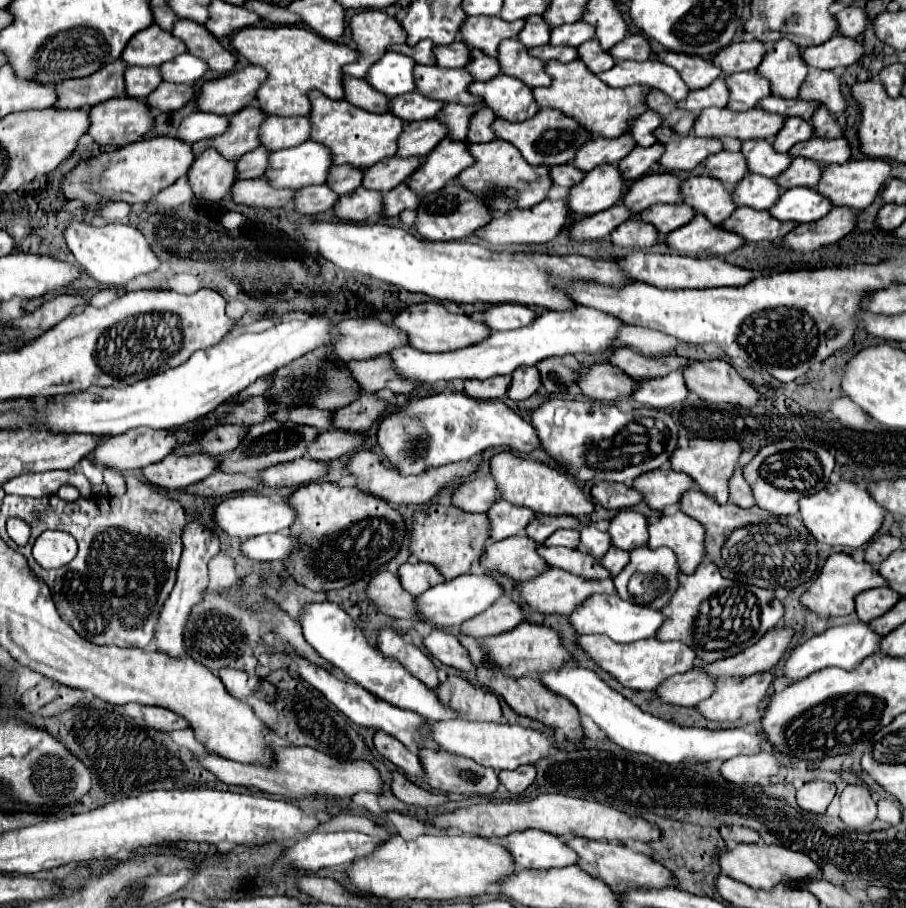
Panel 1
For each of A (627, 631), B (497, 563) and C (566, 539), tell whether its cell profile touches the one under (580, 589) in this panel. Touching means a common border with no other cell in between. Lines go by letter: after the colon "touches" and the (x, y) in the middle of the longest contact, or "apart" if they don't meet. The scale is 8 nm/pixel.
A: touches (589, 598)
B: touches (535, 577)
C: apart

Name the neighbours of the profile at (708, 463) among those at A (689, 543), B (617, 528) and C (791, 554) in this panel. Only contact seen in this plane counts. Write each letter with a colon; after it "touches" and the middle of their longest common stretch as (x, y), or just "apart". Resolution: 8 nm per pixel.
A: apart
B: apart
C: touches (711, 496)

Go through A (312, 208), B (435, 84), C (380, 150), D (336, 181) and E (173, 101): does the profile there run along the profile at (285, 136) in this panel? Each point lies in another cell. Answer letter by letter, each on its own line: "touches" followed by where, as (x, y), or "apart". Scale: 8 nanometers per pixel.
A: apart
B: apart
C: touches (311, 126)
D: apart
E: apart

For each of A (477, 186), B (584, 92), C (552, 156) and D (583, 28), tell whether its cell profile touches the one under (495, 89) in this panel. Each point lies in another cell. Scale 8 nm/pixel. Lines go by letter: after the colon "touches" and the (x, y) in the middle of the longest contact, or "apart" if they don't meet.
A: apart
B: touches (535, 98)
C: touches (519, 121)
D: apart

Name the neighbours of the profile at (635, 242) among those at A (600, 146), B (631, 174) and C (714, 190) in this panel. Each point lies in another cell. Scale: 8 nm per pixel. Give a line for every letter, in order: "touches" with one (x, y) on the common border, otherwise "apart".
A: apart
B: apart
C: apart

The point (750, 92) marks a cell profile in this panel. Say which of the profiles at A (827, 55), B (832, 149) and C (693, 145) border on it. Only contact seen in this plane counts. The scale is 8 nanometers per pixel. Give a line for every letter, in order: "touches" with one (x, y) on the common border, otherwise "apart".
A: apart
B: apart
C: apart

